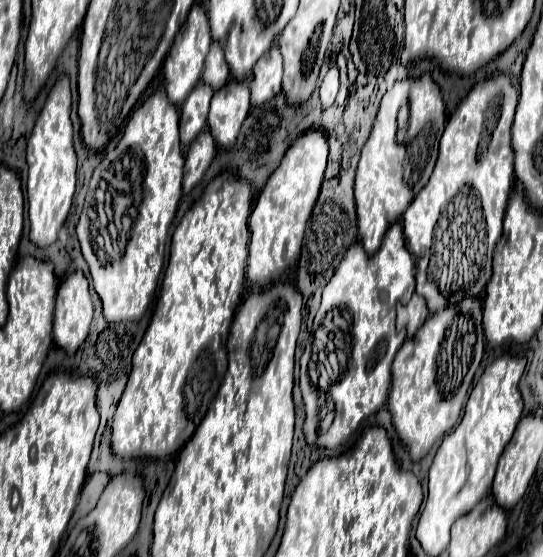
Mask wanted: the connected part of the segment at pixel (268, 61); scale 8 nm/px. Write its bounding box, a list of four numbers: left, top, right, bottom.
[251,45,283,107]

